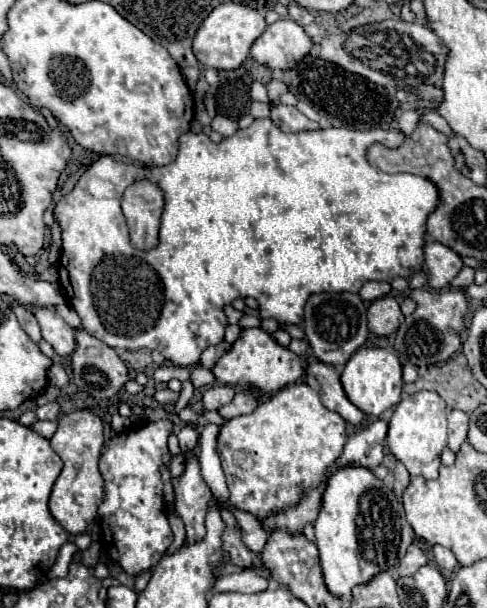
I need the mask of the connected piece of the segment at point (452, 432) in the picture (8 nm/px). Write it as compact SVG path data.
M451 411L449 413L449 449L459 451L461 443L467 439L467 423L469 417L463 411Z

